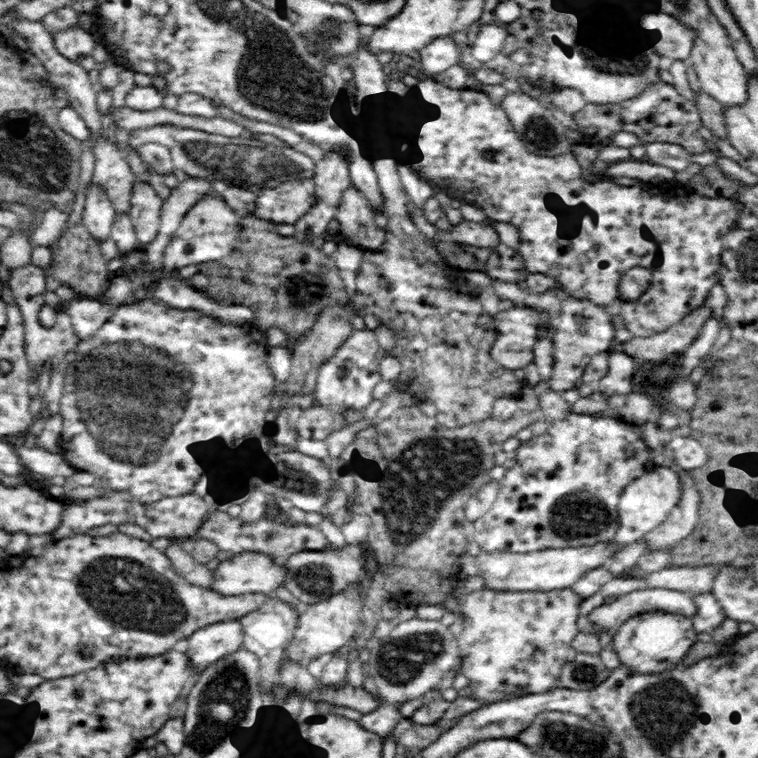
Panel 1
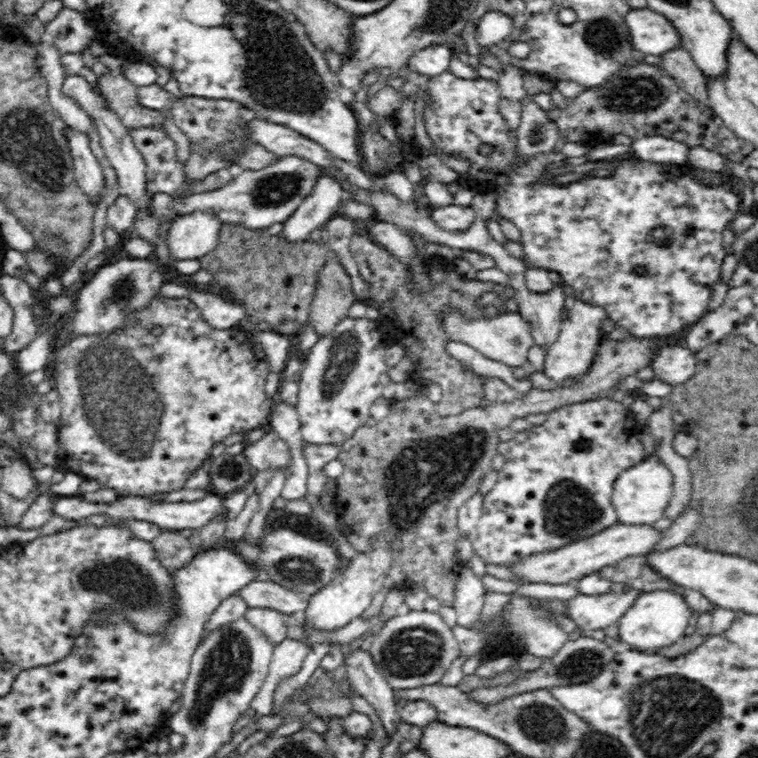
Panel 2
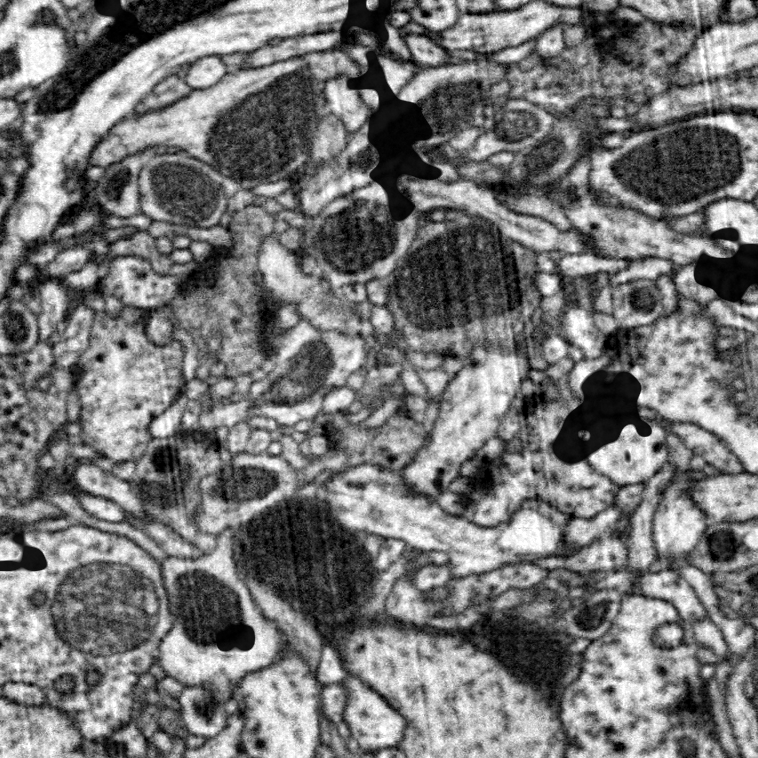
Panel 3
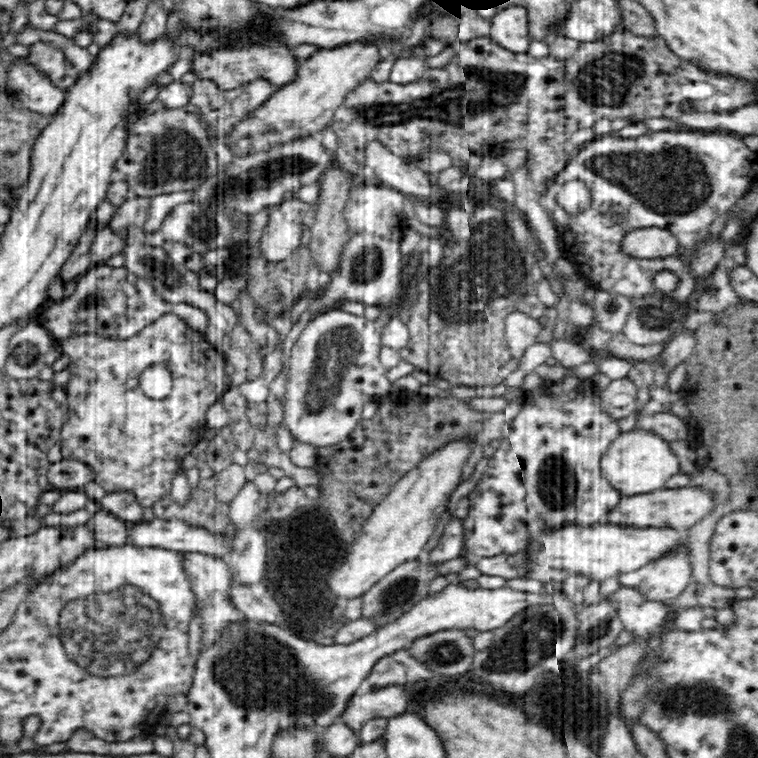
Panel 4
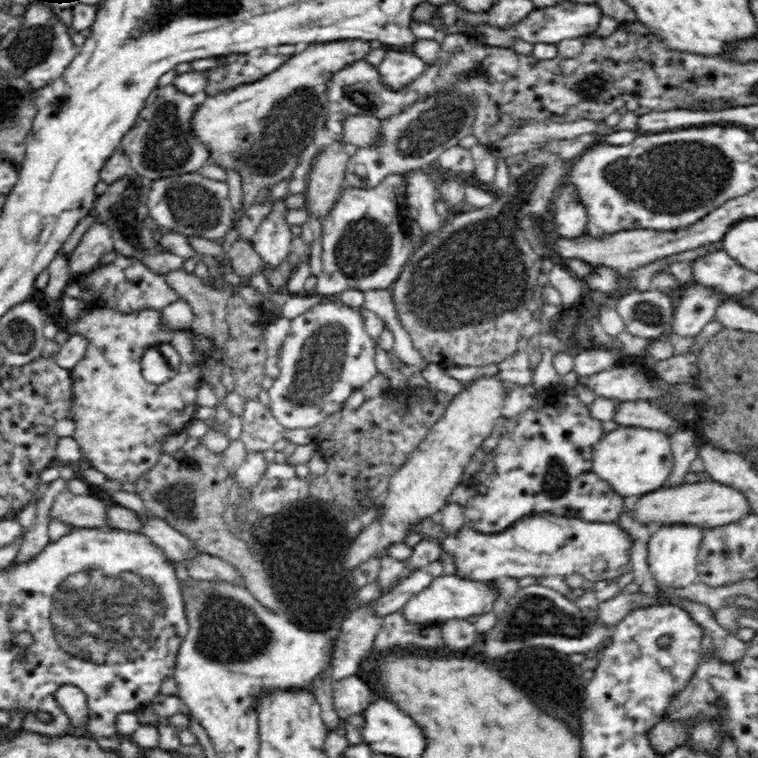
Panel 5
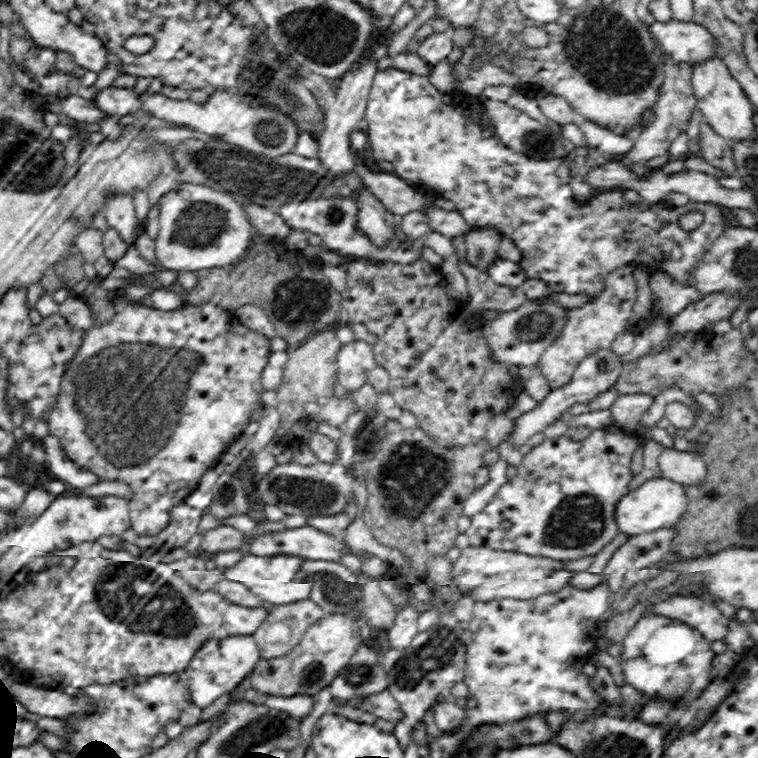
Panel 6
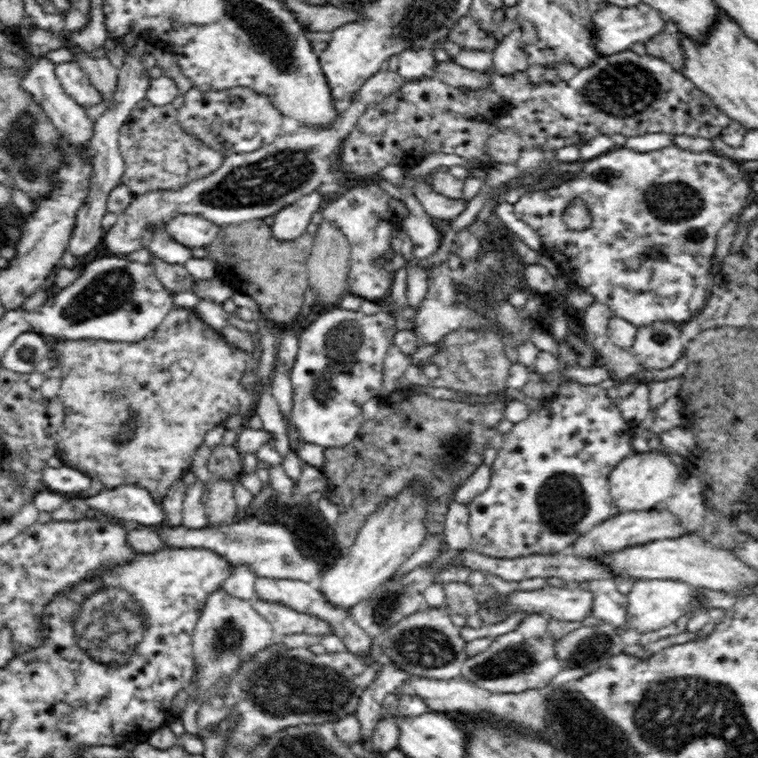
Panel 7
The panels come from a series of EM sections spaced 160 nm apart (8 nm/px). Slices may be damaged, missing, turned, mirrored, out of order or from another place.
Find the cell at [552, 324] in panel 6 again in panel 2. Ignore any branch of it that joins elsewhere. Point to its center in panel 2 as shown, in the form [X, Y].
[507, 338]

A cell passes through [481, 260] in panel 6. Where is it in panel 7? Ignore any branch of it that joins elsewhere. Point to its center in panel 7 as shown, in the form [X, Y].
[436, 206]

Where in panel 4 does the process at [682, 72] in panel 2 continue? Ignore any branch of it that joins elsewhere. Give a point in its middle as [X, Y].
[636, 18]

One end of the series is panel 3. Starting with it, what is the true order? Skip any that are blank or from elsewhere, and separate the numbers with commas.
3, 5, 4, 7, 2, 1, 6

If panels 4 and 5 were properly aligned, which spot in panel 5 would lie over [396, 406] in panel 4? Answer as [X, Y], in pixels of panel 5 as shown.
[395, 399]

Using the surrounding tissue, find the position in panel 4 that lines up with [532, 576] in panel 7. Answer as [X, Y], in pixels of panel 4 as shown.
[533, 583]

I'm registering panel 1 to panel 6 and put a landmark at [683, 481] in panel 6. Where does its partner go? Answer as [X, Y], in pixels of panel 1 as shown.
[694, 482]

